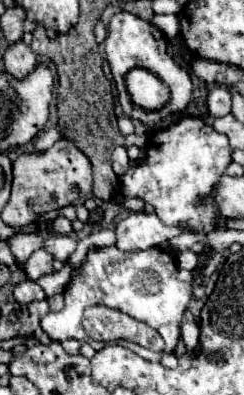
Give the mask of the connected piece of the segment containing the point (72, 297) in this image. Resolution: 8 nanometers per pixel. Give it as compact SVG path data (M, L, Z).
M103 247L103 249L93 249L87 253L87 259L83 267L71 277L71 283L65 289L65 307L61 311L49 311L41 319L41 329L53 339L53 341L65 341L65 339L79 339L81 343L89 343L93 349L101 349L103 343L93 341L87 337L83 331L81 319L83 311L89 305L107 305L113 309L119 309L137 321L143 321L151 325L153 329L159 331L159 335L165 341L165 349L161 353L149 351L135 343L125 340L118 340L115 343L131 349L139 357L147 361L161 361L163 353L171 353L179 341L181 333L181 319L183 313L191 301L191 285L181 283L175 277L175 267L169 269L169 263L173 257L165 253L159 247L151 247L147 251L135 251L135 253L121 253L117 247Z

